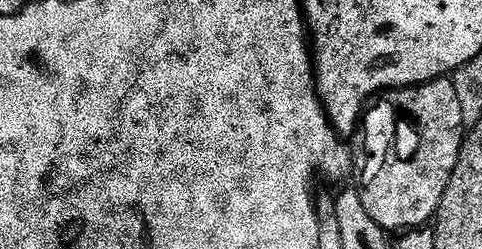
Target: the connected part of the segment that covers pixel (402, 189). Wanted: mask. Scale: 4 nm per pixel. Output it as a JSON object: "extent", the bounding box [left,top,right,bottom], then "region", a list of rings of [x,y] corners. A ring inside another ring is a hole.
{"extent":[357,77,465,232],"region":[[[450,77],[434,78],[431,82],[422,82],[420,86],[384,93],[374,105],[361,119],[363,150],[367,153],[357,183],[361,204],[365,204],[365,212],[373,216],[384,232],[406,232],[426,227],[435,217],[441,196],[445,196],[445,188],[449,188],[449,176],[453,176],[453,168],[457,168],[463,147],[465,127],[461,100],[457,100],[457,88]]]}

